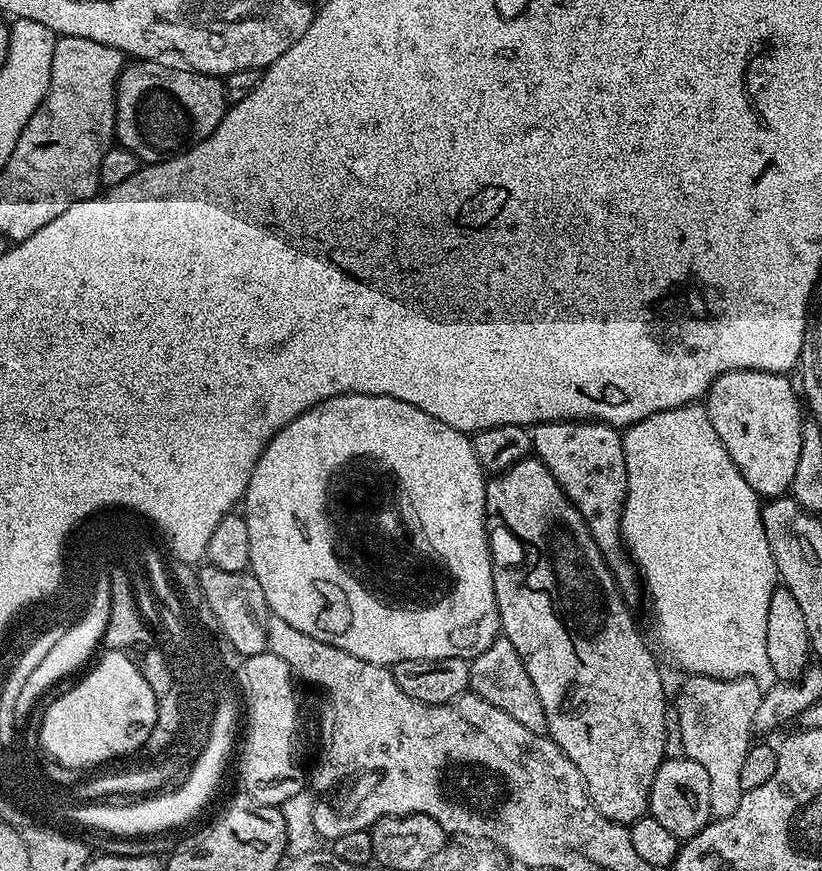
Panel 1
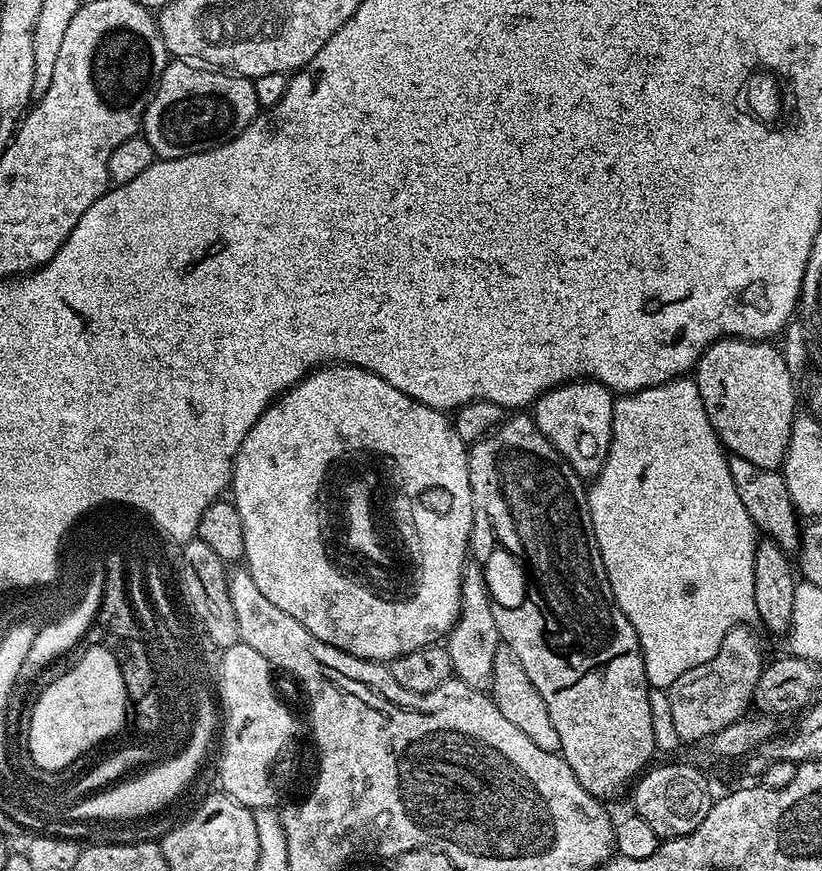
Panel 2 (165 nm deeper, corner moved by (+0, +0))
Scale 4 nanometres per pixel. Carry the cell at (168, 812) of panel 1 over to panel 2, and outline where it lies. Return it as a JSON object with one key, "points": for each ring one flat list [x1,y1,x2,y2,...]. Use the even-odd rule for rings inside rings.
{"points":[[204,700,200,704,200,719,201,725,199,727,199,738,193,744,188,745,188,751,180,756,177,760,172,760,171,764,164,764,162,768,156,768,155,771,145,769,139,771,136,777,124,778,111,786,102,789,98,792,98,797,94,800,88,800,86,804,80,805,75,810,75,816,80,819,83,816,93,816,95,820,114,820,117,822,133,822,132,820,139,821,146,816,154,816,163,813,164,809,169,807,173,802,179,801,185,795,184,787,191,785,197,779,198,773,196,771,200,768,200,763,204,760,204,755,208,752,208,743,212,740,212,731,217,731,218,728,218,704,208,704,208,700]]}

